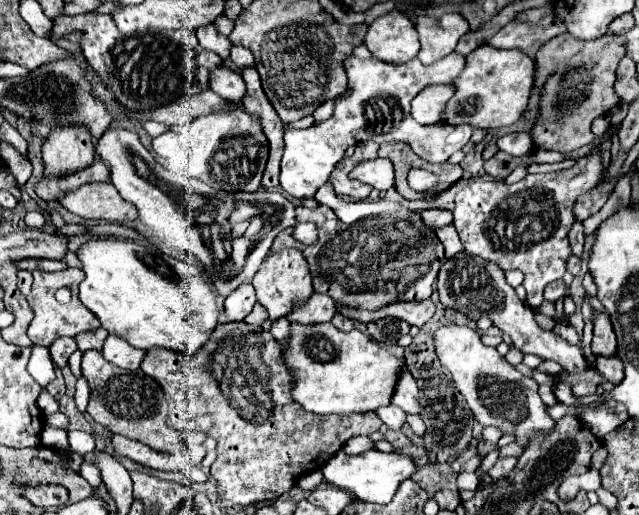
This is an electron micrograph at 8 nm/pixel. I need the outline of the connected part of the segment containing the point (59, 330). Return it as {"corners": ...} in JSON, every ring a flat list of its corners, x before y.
{"corners":[[66,268,62,272,34,272,32,292,28,294,28,304,34,310,34,320,28,328,28,338,32,344,50,346,60,336,78,336,82,332,90,332,100,328,96,316,80,302,78,284,84,280,84,272,80,268]]}

